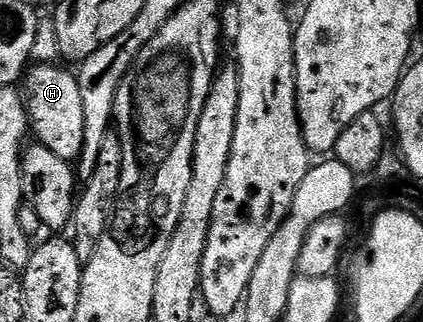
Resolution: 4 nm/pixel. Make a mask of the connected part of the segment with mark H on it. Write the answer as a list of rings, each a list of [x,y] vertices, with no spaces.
[[[36,64],[26,74],[25,104],[30,128],[37,136],[38,144],[49,147],[53,155],[75,163],[82,158],[85,147],[85,106],[81,104],[79,78],[67,69],[58,69],[58,64]]]

